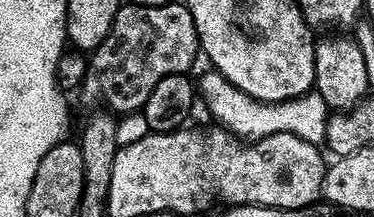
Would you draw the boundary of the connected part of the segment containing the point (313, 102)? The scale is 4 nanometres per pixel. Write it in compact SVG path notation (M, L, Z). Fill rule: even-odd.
M208 72L202 75L201 85L199 81L200 100L201 97L205 100L210 115L217 120L214 122L242 142L260 141L276 133L290 133L316 146L324 142L325 124L329 122L331 110L327 103L323 103L323 95L310 91L294 101L257 101L236 89L222 73Z

